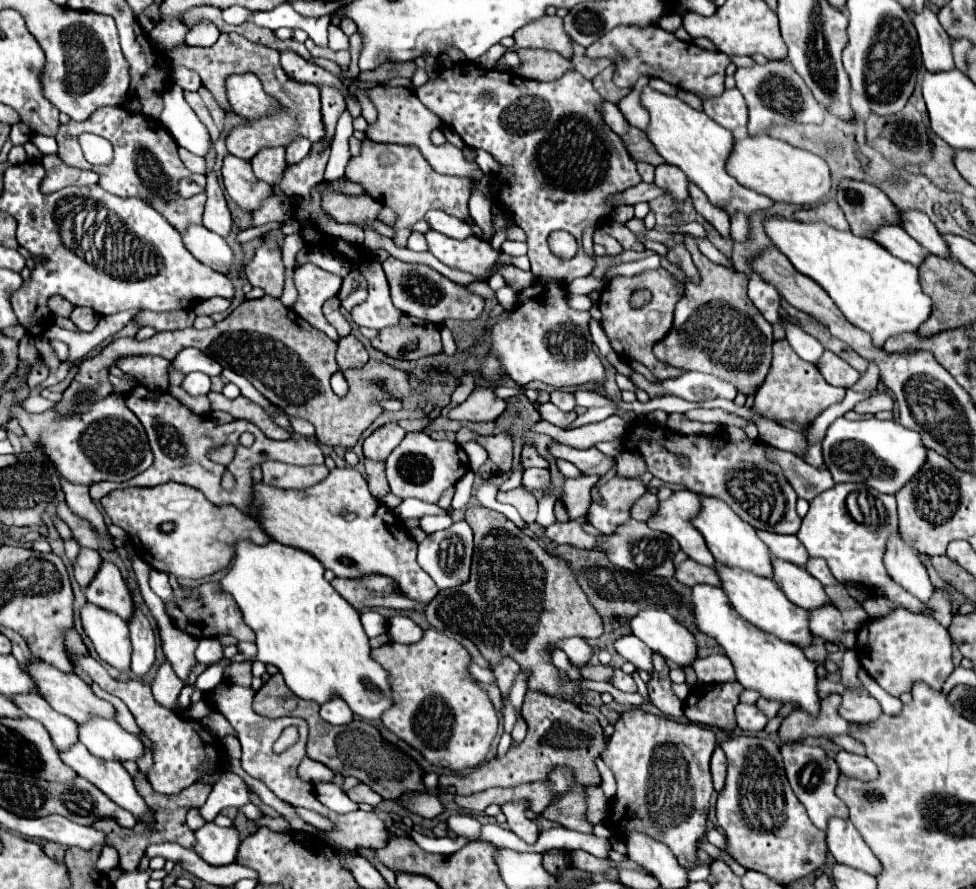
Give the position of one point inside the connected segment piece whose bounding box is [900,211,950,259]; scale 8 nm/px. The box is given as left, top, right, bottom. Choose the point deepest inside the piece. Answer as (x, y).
(916, 224)

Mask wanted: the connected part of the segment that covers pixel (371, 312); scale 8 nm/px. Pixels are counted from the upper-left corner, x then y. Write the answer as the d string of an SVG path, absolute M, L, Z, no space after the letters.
M366 261L360 269L368 281L368 299L352 309L352 319L362 327L372 327L378 331L384 327L394 327L400 321L402 311L392 303L382 265L378 261Z

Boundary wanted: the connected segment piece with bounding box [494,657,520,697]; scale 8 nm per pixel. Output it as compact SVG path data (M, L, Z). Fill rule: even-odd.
M502 659L502 663L494 669L494 675L496 675L496 679L498 679L498 687L500 687L500 691L502 691L502 695L510 695L510 689L512 689L512 685L514 685L514 681L516 681L516 677L518 677L518 671L520 671L520 667L512 661L512 659Z

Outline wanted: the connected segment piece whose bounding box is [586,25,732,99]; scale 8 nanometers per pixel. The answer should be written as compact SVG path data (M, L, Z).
M658 25L650 27L616 27L610 33L602 35L596 43L586 47L588 57L604 57L614 63L614 85L634 87L640 75L662 79L670 85L676 85L684 91L698 95L700 99L720 97L724 93L724 71L732 63L728 55L720 51L706 51L692 43L676 39L672 33L662 31Z

